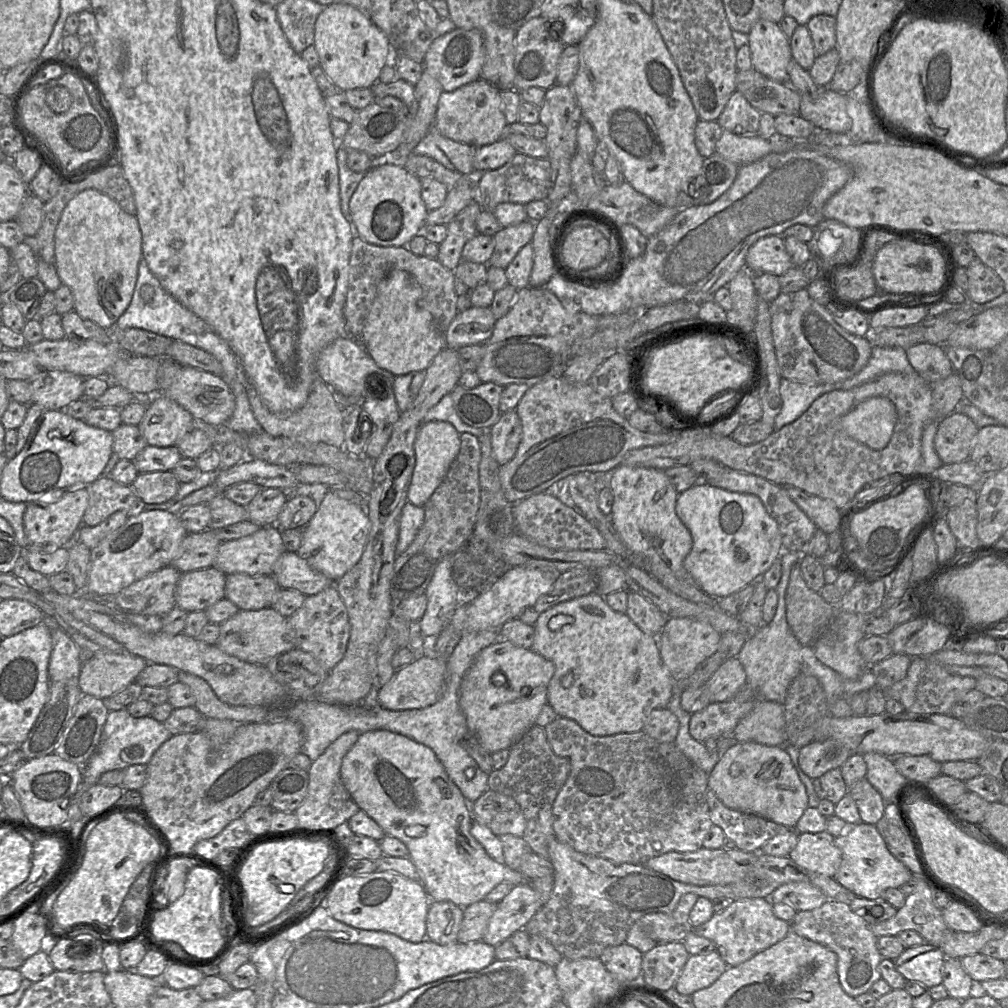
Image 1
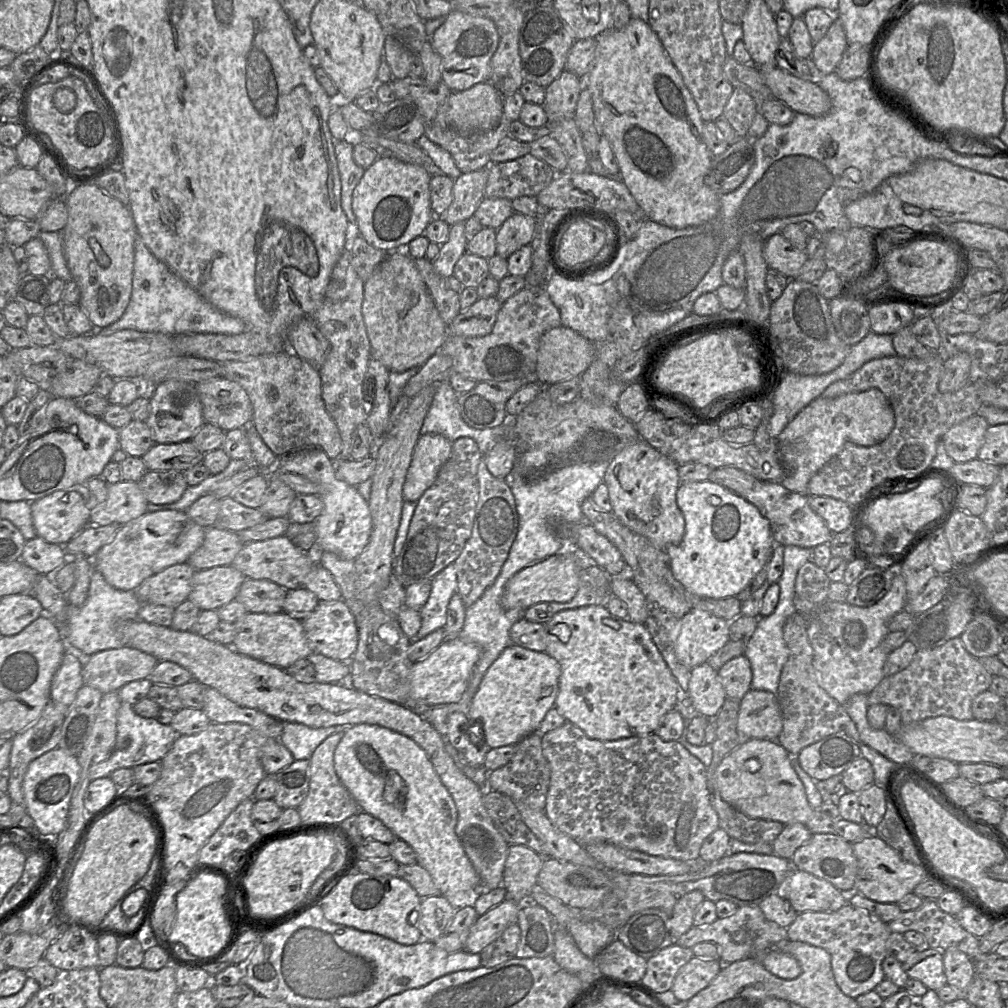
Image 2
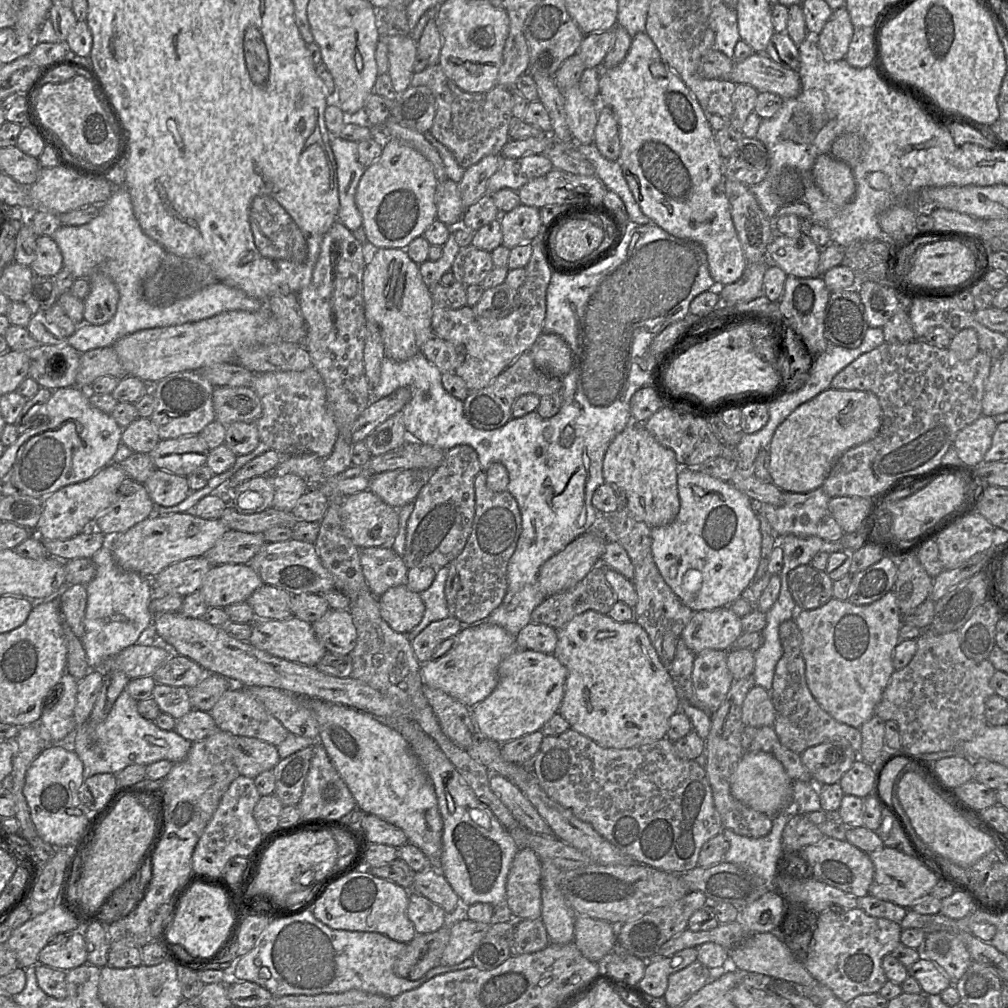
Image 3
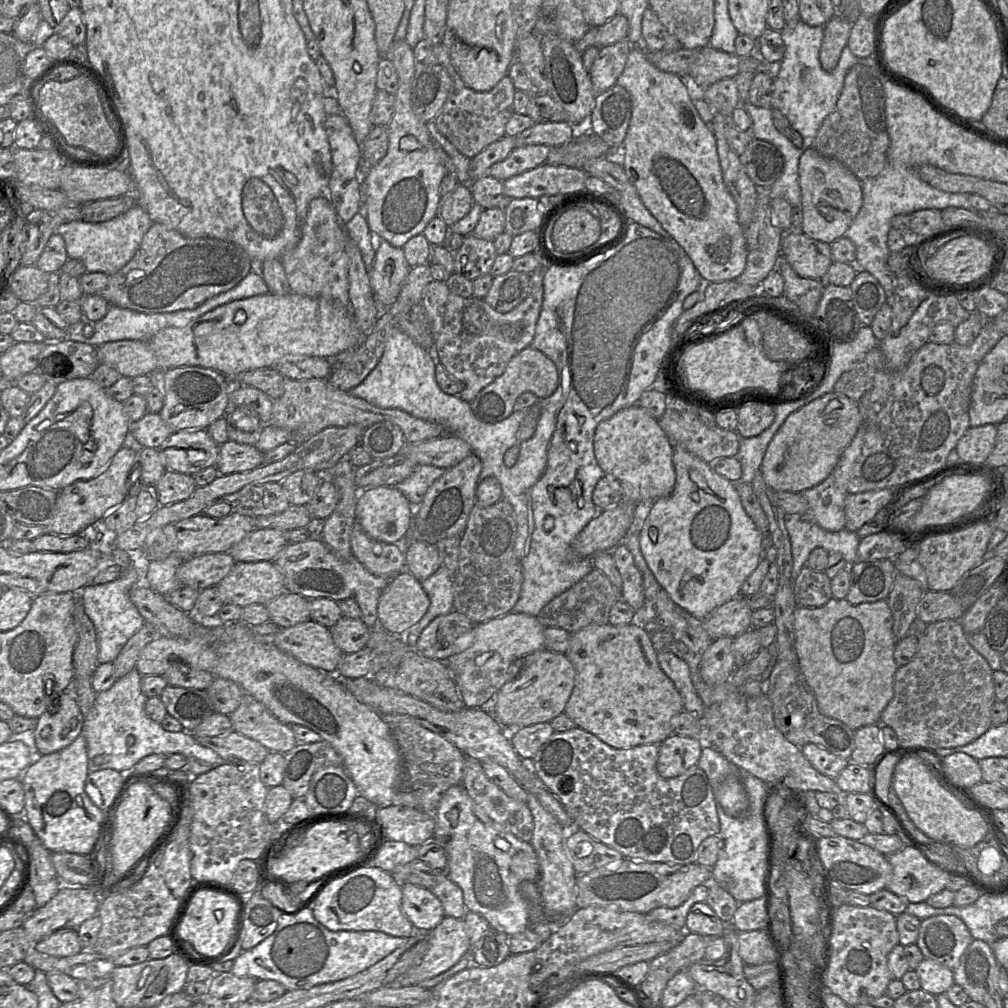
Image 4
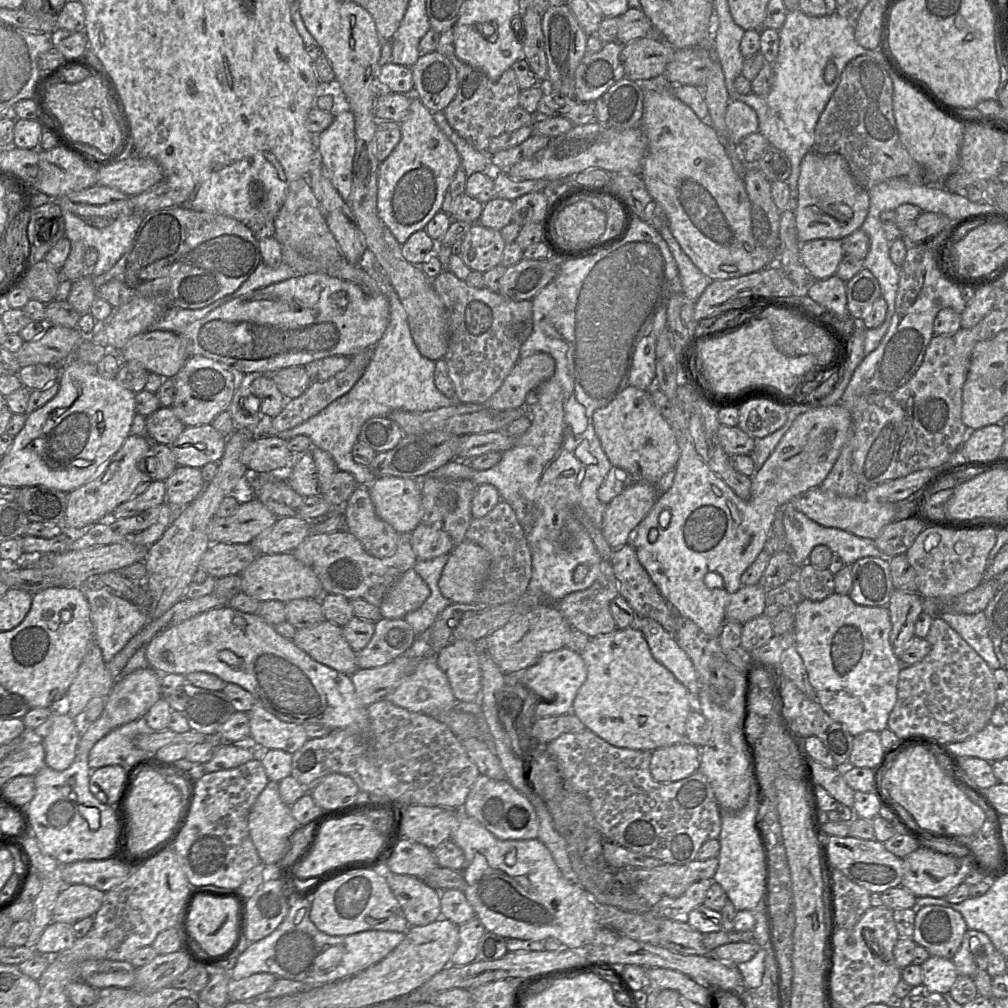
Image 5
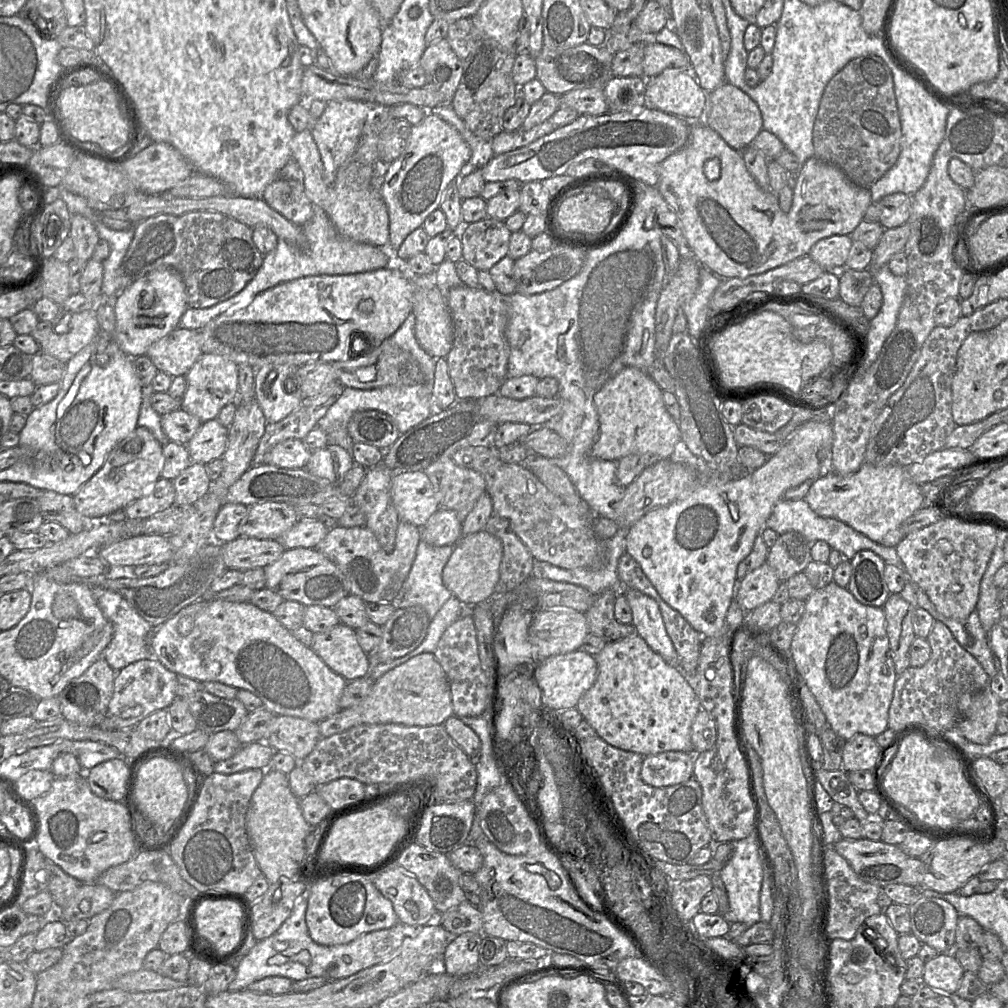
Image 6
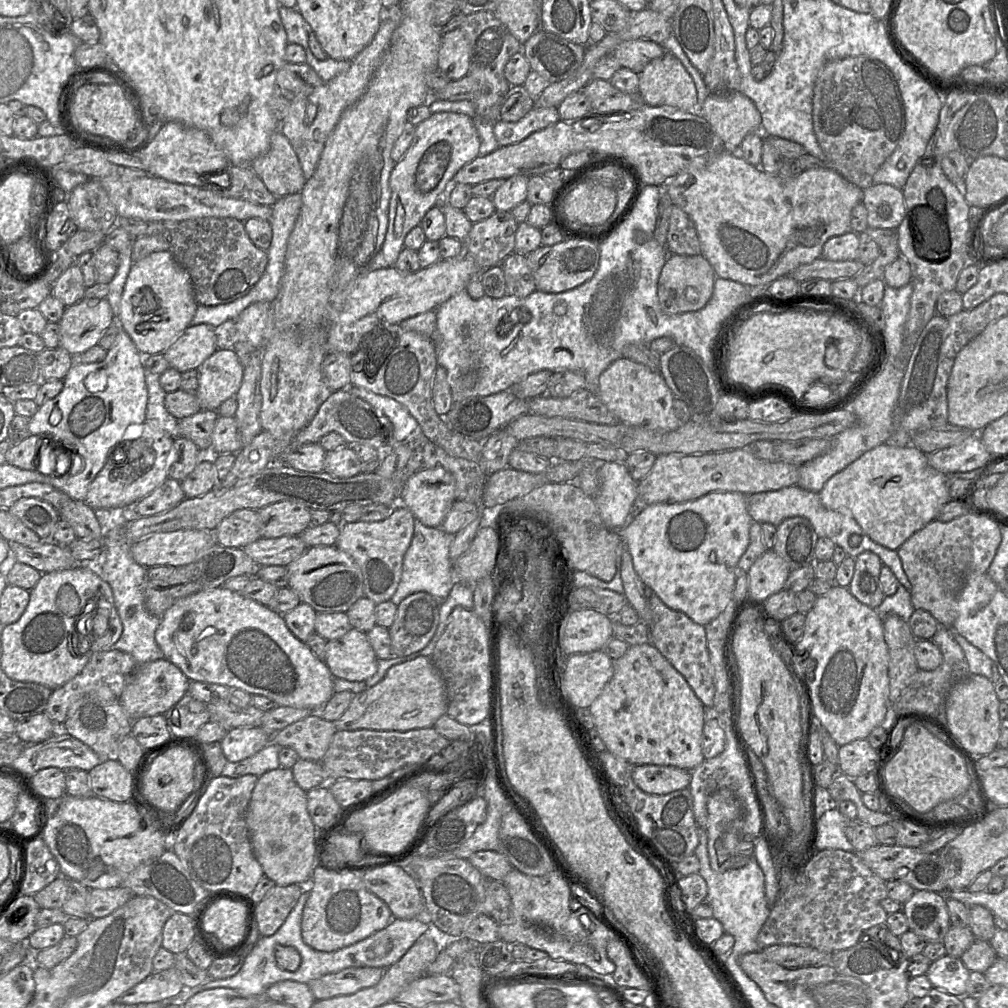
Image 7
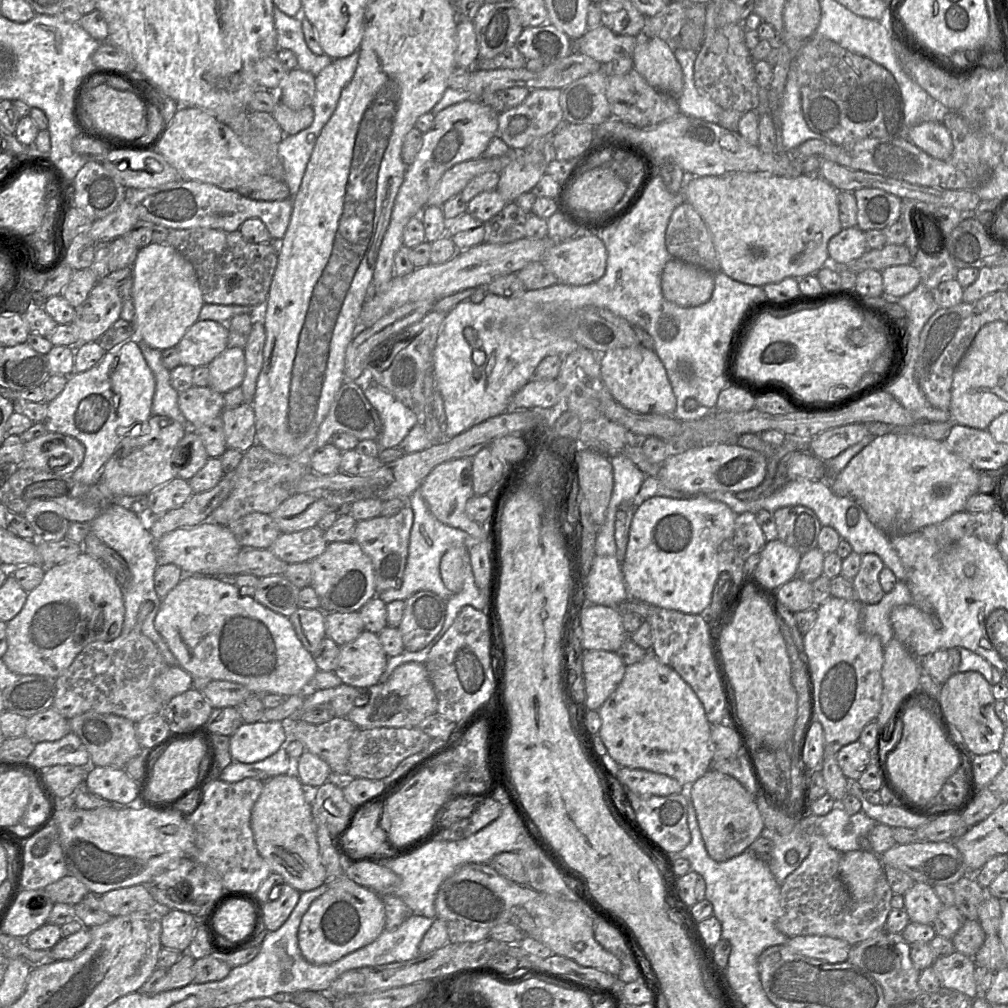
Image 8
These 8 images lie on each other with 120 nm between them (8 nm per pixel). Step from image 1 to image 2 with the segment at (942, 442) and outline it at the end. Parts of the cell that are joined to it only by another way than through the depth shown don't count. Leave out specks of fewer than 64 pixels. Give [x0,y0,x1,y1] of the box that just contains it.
[941,414,988,463]

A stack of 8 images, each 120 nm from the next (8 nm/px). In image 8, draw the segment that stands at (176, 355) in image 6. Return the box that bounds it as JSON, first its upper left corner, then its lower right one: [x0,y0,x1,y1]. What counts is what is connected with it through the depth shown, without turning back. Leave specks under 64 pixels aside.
[176,320,227,368]

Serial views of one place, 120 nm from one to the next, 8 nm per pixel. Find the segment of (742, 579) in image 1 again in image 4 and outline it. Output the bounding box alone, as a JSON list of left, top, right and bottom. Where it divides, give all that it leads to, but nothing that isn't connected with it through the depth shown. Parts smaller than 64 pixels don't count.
[640,445,764,620]

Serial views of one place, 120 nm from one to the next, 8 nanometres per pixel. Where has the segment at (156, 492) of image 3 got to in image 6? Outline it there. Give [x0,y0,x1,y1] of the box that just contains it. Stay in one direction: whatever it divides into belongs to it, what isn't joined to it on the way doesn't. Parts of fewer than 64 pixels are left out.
[172,462,211,507]

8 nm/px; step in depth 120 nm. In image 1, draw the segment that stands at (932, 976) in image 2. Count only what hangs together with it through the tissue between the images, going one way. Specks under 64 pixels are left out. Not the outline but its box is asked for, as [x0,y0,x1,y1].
[892,942,946,990]

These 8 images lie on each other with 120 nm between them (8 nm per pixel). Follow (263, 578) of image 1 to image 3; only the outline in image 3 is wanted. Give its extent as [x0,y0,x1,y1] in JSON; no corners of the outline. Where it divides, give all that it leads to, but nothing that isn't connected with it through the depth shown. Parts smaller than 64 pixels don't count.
[246,583,293,620]

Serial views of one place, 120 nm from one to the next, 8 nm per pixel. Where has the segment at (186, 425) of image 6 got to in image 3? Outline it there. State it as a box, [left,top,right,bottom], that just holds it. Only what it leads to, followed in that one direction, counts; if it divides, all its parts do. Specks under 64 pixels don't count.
[121,418,160,454]

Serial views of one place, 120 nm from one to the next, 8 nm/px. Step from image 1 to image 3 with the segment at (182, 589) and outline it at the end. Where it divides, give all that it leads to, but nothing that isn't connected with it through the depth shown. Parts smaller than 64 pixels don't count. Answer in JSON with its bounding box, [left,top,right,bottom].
[198,564,263,608]

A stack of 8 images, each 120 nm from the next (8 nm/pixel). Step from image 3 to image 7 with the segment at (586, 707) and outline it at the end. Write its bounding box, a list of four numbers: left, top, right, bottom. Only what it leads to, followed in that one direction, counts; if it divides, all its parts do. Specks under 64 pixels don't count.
[590,644,709,770]

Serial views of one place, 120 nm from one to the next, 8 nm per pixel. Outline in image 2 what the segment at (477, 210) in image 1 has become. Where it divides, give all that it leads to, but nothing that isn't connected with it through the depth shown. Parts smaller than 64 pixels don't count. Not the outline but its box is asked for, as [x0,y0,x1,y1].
[432,222,467,278]

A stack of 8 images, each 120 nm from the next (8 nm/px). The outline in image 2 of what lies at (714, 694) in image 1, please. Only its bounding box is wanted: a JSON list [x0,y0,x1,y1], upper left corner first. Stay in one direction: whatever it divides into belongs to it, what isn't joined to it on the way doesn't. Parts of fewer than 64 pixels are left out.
[717,655,751,701]

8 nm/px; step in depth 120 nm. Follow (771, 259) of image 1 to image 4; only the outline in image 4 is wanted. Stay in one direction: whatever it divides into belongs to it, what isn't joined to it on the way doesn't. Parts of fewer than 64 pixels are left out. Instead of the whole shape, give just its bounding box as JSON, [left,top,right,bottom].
[780,231,833,281]

